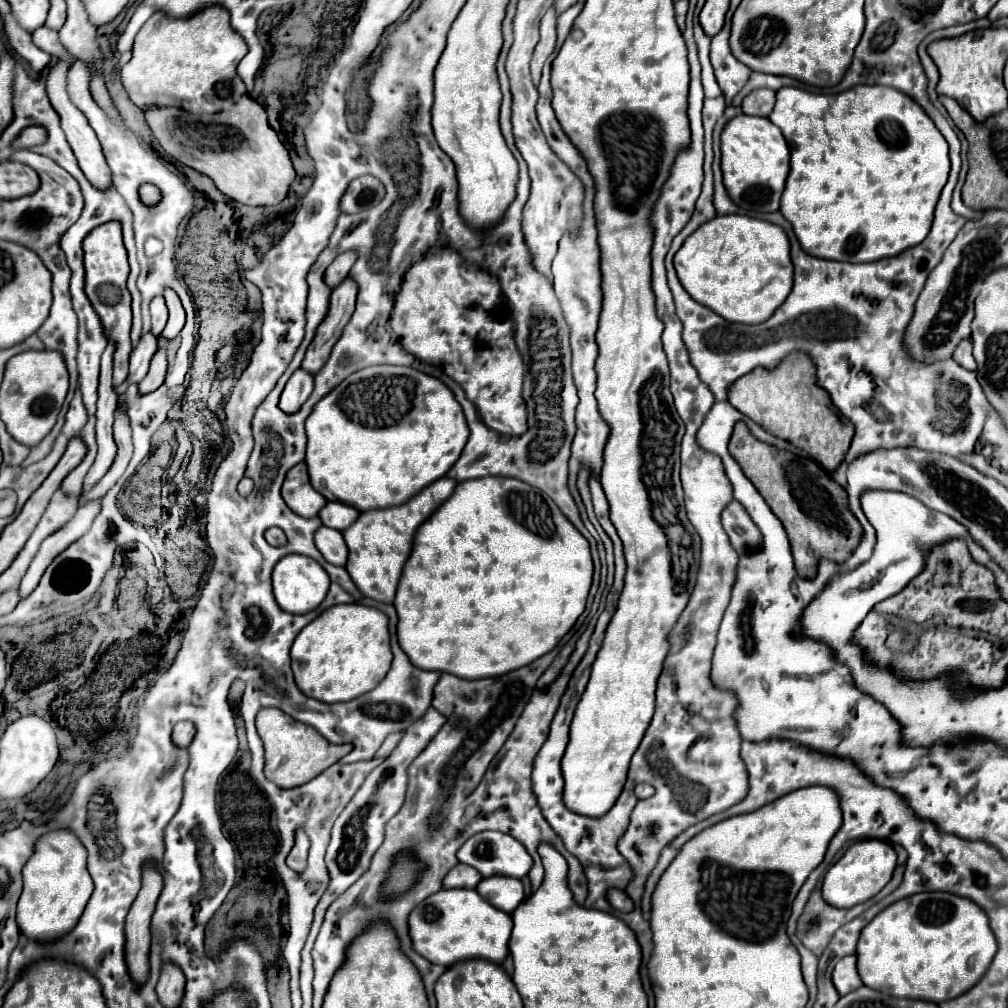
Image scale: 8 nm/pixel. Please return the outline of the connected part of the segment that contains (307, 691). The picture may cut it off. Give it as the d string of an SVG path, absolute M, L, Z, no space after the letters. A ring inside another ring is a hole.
M358 603L328 607L296 635L290 661L296 685L306 697L314 697L322 703L352 701L372 691L390 669L388 617L374 607Z

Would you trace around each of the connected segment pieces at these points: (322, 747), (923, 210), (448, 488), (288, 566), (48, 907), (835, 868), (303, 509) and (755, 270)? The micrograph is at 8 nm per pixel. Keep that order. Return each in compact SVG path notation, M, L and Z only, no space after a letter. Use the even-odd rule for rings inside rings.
M262 709L256 715L256 731L264 745L264 775L278 787L290 789L304 785L352 751L352 745L332 745L316 729L292 719L280 709Z
M856 85L838 95L816 95L816 93L808 93L804 89L796 89L796 87L782 87L776 93L776 97L778 97L776 107L768 119L782 131L782 135L790 147L790 153L792 153L790 175L786 179L786 189L784 189L784 195L780 201L780 211L792 223L794 233L806 253L820 257L820 259L832 259L832 261L870 263L870 261L878 261L884 257L894 257L926 239L926 235L932 227L934 207L936 207L938 197L948 179L950 159L948 159L946 139L942 137L942 133L934 127L934 121L924 113L924 109L914 99L910 99L902 91L896 91L896 89L884 87L884 85Z
M442 477L402 505L362 511L360 517L342 533L348 545L346 571L350 573L352 581L366 597L382 601L382 603L394 601L402 567L408 559L408 553L412 551L416 529L436 511L436 507L440 507L452 495L454 487L456 487L456 481Z
M286 555L282 557L272 571L272 589L274 589L274 599L278 603L278 607L286 613L308 613L312 609L316 609L322 599L326 597L330 587L330 577L328 573L322 569L322 565L306 555Z
M54 829L38 837L38 843L34 843L34 853L22 867L24 891L18 901L16 917L18 927L26 937L36 941L56 939L78 923L94 889L92 877L86 869L86 857L86 847L70 829Z
M856 841L824 875L822 897L832 907L850 909L858 903L872 899L890 881L894 867L896 867L896 851L892 849L892 845L882 841Z
M306 463L294 465L284 479L282 499L300 517L316 517L326 505L326 499L310 485Z
M718 215L700 225L674 255L674 267L694 301L732 323L766 321L792 291L794 267L784 229L746 215Z

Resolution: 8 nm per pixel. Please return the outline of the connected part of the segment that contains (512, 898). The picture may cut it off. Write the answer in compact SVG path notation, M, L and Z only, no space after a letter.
M490 877L478 883L476 891L500 911L512 913L524 899L524 889L520 879L514 877Z

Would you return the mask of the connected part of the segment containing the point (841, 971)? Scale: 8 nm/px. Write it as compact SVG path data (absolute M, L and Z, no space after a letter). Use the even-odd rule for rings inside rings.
M856 955L842 957L832 973L832 983L840 995L846 995L858 987L862 987L862 981L856 971Z

